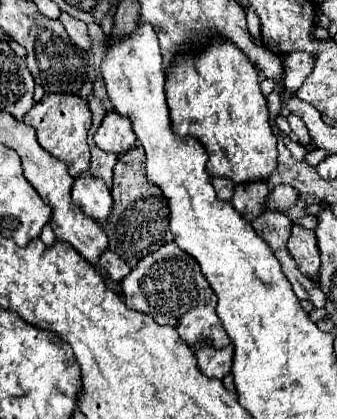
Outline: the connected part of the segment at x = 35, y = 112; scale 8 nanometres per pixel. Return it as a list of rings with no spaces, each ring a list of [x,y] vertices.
[[[48,94],[38,104],[32,106],[24,122],[36,128],[38,144],[48,154],[64,162],[68,166],[70,176],[82,176],[84,172],[88,172],[90,150],[88,150],[86,138],[88,138],[88,128],[92,124],[92,114],[86,100],[82,100],[80,96],[70,96],[70,94]]]

